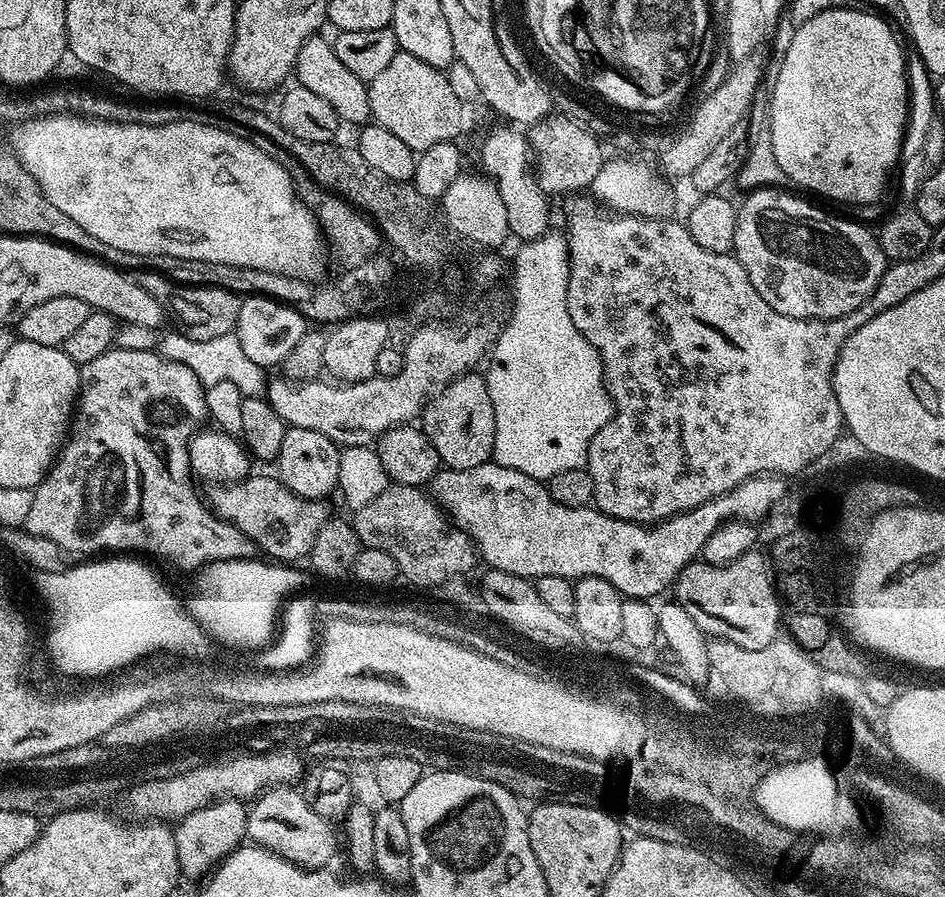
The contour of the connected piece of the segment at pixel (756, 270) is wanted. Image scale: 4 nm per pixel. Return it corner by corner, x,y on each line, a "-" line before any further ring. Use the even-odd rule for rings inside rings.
757,188
755,190
749,191
747,193
748,196
744,201
739,201
737,210
736,210
736,237
734,238
734,246
732,247
732,252
734,253
736,260
742,266
742,270
746,270
746,278
750,278
750,282
754,282
754,290
758,290
758,294
762,294
762,298
766,298
766,302
770,306
774,306
774,310
778,314
786,314
790,318
802,318
803,320
833,320
834,318
838,318
839,316
845,316
846,314
850,314
850,310
858,310
858,306
862,306
862,302
866,302
872,297
874,294
874,290
878,286
878,282
882,278
882,274
884,273
885,268
888,267
890,261
887,256
884,255
884,251
882,250
882,246
880,245
880,241
878,239
877,233
875,231
872,232
868,228
863,228
860,224
855,224
852,220
843,220
840,216
831,216
828,212
823,212
820,208
815,208
814,205
811,204
808,200
799,200
796,196
791,196
790,193
784,192
788,190
781,190
780,188

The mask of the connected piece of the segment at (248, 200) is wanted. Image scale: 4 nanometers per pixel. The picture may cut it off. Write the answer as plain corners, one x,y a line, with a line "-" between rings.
40,114
37,120
28,120
16,128
10,137
11,147
16,159
20,161
23,171
38,183
44,197
62,214
74,218
86,234
94,234
106,246
114,246
118,250
127,250
129,254
146,254
147,256
173,256
183,260
201,260
202,262
218,262
235,268
249,268
259,272
278,272
281,276
297,276
305,282
316,282
324,272
324,248
326,237
316,221
316,216
300,198
297,185
292,184
292,176
271,156
263,152
255,139
247,135
239,136
227,132
218,126
206,125
200,118
189,118
170,122
168,125
119,124
113,120
91,119
77,114

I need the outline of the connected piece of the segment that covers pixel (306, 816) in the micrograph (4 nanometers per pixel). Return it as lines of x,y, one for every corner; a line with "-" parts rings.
292,786
269,788
255,797
254,803
248,808
247,839
253,845
268,848
309,870
320,870
331,865
328,863
336,852
336,836
338,840
337,829
335,832
332,828
335,827
316,814
303,795

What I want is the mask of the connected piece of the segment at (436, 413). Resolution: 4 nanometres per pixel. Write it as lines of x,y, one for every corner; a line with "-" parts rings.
479,371
464,375
445,384
424,405
422,430
430,438
445,469
470,470
492,460
494,450
494,406
490,402
487,379

